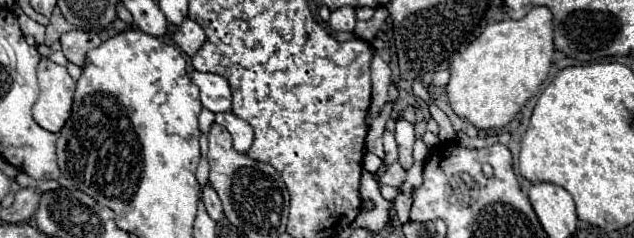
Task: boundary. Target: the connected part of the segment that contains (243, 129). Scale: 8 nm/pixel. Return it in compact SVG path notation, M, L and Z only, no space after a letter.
M225 111L225 113L215 113L215 123L225 127L233 135L233 145L239 153L247 153L247 149L253 143L253 129L247 121L235 117L231 111Z

